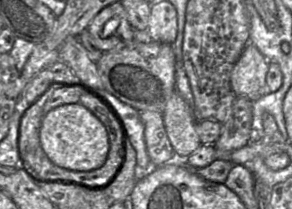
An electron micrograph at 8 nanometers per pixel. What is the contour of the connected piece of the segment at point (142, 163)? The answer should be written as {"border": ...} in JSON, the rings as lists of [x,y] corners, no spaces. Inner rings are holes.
{"border":[[[105,89],[99,91],[116,109],[121,116],[128,134],[128,141],[136,150],[137,165],[144,169],[155,169],[147,154],[144,138],[144,124],[140,118],[140,111],[123,103]]]}

